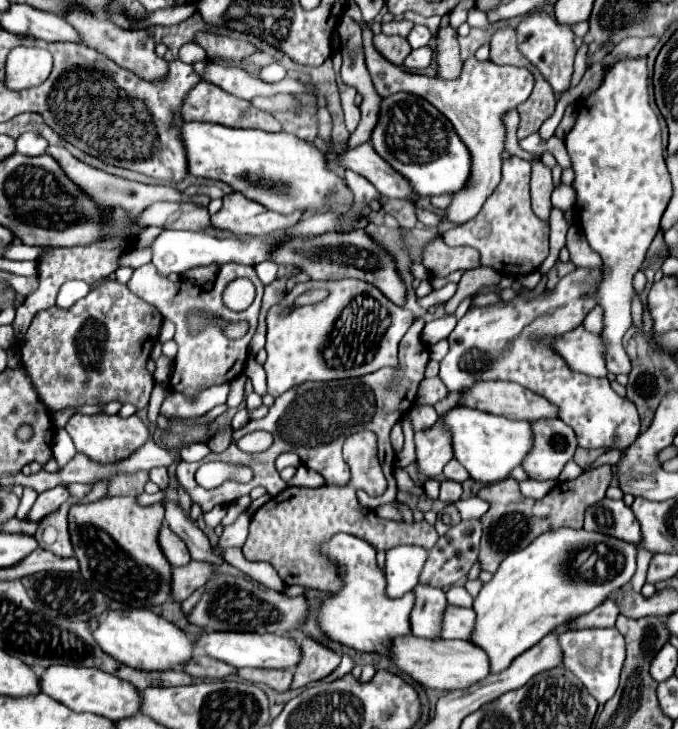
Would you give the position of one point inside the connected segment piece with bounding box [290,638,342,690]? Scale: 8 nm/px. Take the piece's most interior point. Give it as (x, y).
(317, 662)

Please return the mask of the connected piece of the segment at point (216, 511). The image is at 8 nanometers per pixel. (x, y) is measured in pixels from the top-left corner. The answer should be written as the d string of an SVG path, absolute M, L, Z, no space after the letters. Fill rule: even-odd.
M214 506L210 512L204 514L204 520L206 520L208 526L216 528L220 524L220 520L224 518L224 514L226 514L226 506Z

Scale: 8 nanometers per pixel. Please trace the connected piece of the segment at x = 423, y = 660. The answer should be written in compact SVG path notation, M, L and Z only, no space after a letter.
M414 634L400 636L390 646L390 660L398 666L400 672L408 674L418 684L426 688L438 688L438 690L468 688L490 674L486 652L466 640L444 640L444 638L424 640Z

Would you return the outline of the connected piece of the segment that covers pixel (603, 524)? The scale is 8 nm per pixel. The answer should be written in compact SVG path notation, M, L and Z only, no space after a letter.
M600 500L598 504L586 510L584 530L602 532L606 536L614 536L618 540L626 540L634 546L640 546L642 534L640 524L632 510L622 500Z

